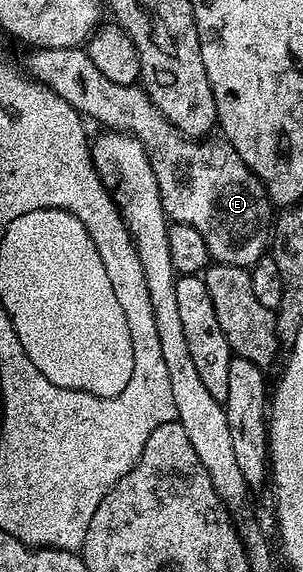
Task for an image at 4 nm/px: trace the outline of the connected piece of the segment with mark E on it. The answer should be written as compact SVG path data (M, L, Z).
M85 47L34 48L31 53L24 68L39 84L60 94L83 117L99 120L103 129L128 132L142 143L155 172L167 219L195 226L204 235L215 263L250 268L265 255L272 226L270 196L233 146L221 139L187 138L164 118L145 88L104 78Z

